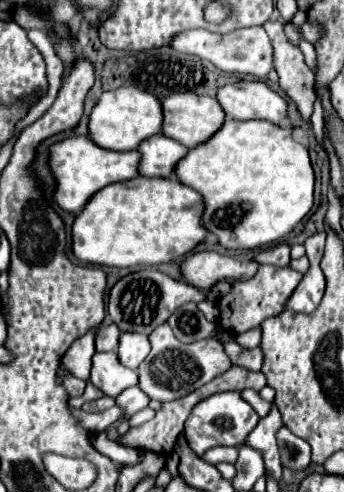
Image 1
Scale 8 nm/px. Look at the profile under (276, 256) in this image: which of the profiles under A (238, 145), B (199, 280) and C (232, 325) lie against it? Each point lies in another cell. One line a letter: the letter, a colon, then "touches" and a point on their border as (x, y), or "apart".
A: touches (270, 244)
B: touches (256, 260)
C: touches (274, 265)

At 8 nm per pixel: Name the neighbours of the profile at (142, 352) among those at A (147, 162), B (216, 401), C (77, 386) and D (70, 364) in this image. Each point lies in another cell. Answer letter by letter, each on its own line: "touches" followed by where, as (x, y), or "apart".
A: apart
B: apart
C: apart
D: apart

